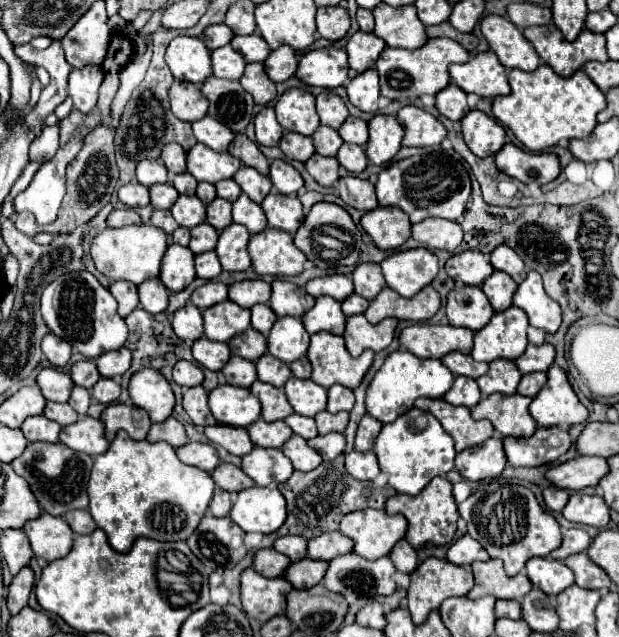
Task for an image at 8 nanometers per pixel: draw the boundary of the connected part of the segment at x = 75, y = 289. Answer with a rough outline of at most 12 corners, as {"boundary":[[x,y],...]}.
{"boundary":[[90,271],[42,293],[50,331],[88,359],[120,349],[128,327]]}

